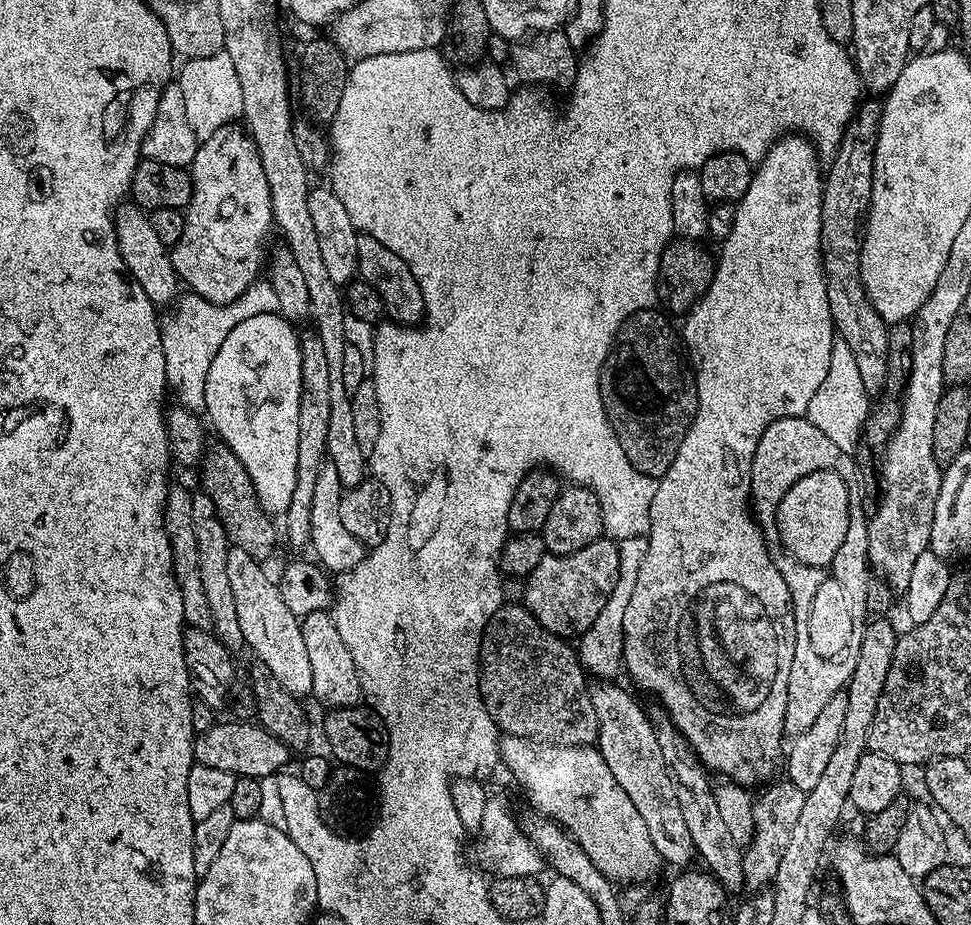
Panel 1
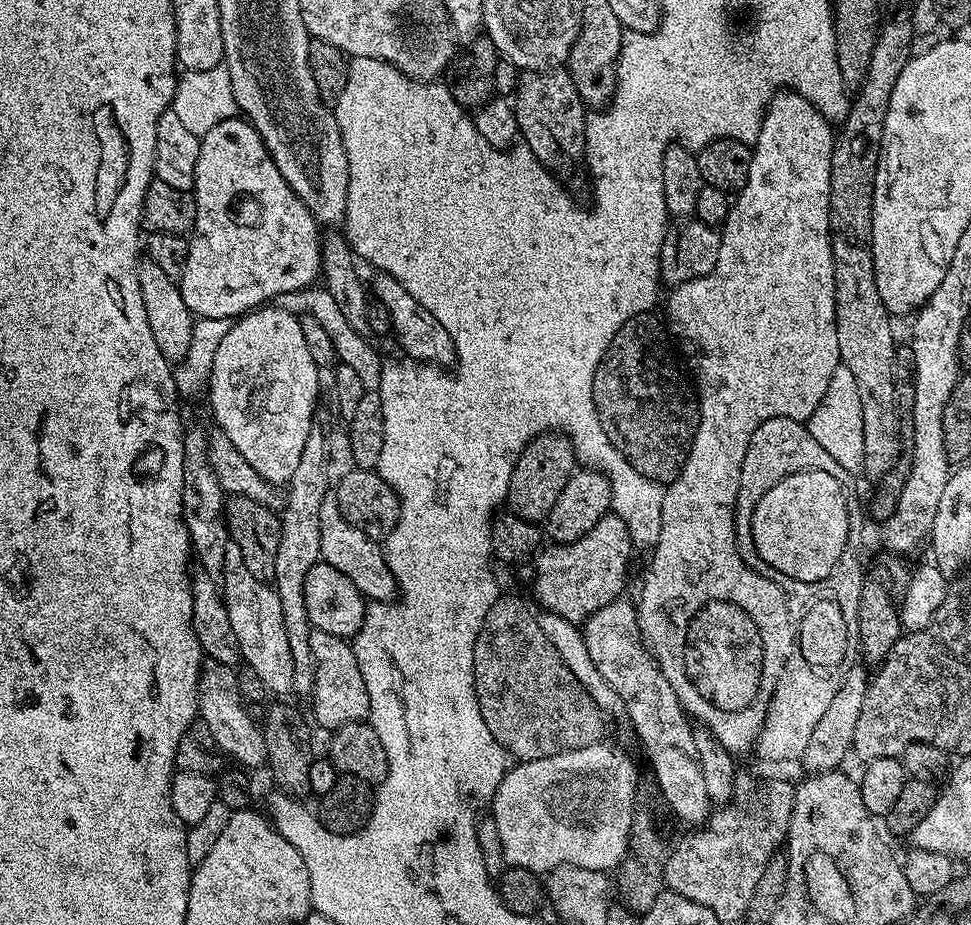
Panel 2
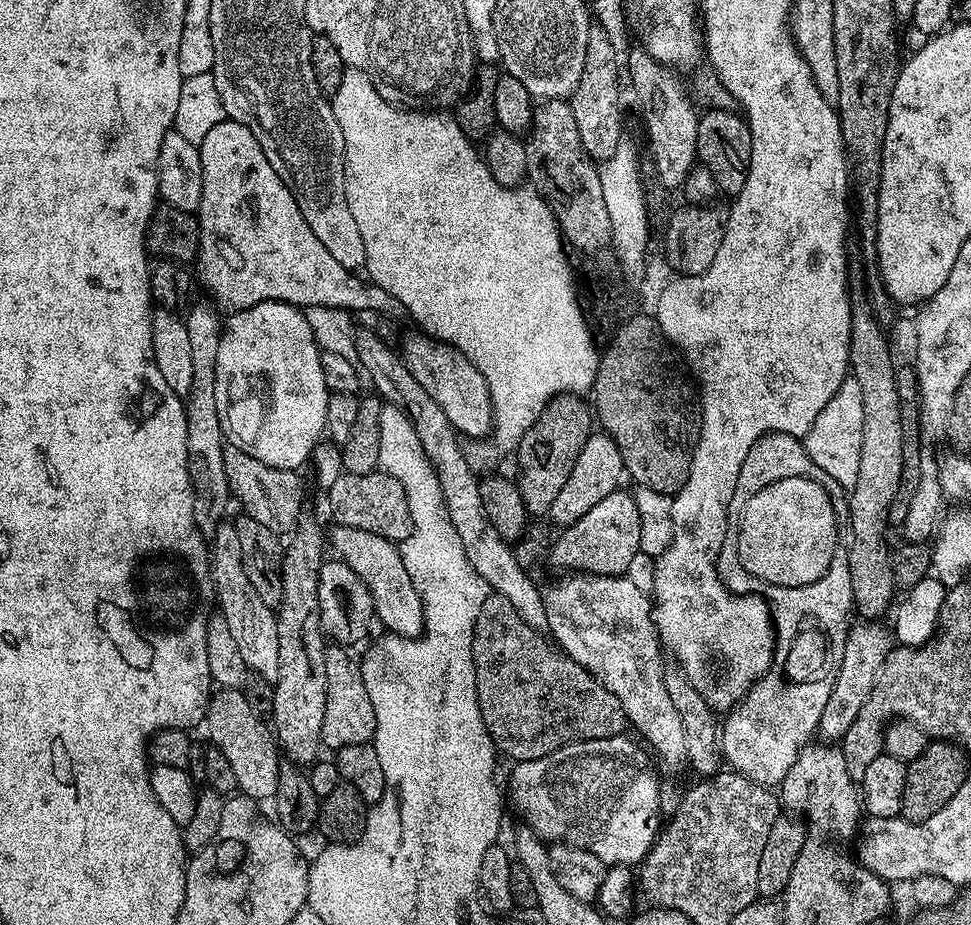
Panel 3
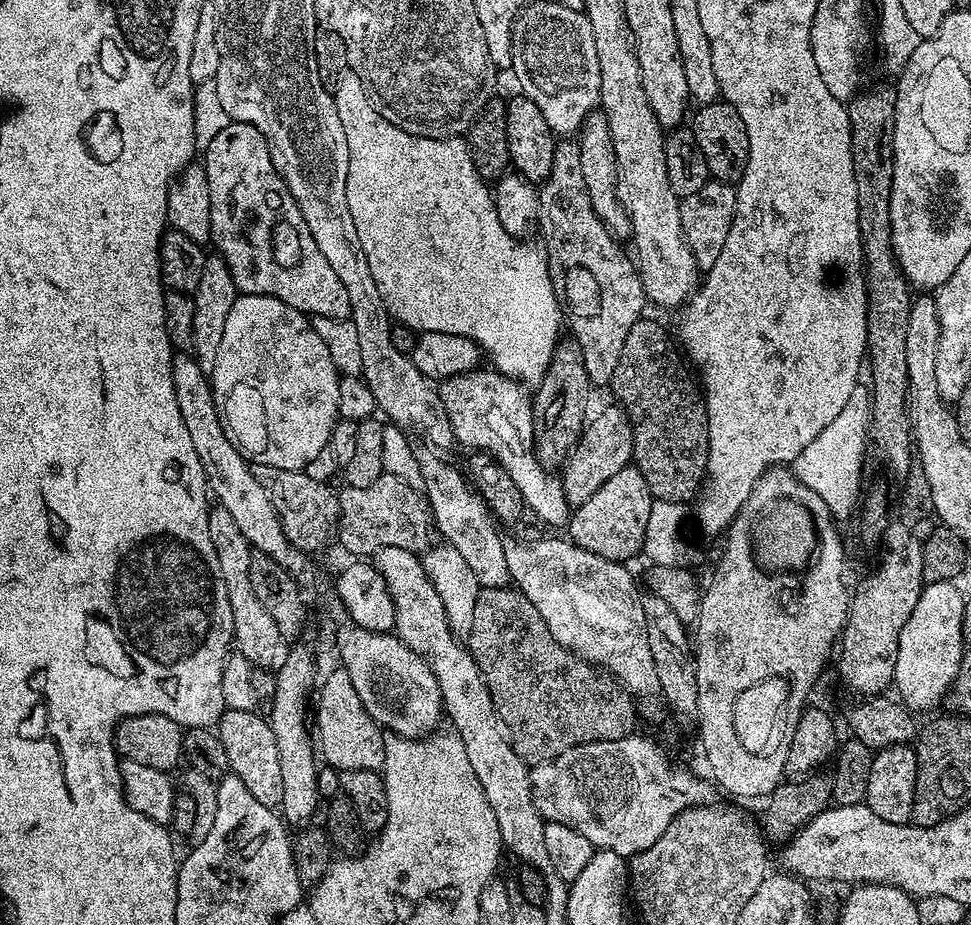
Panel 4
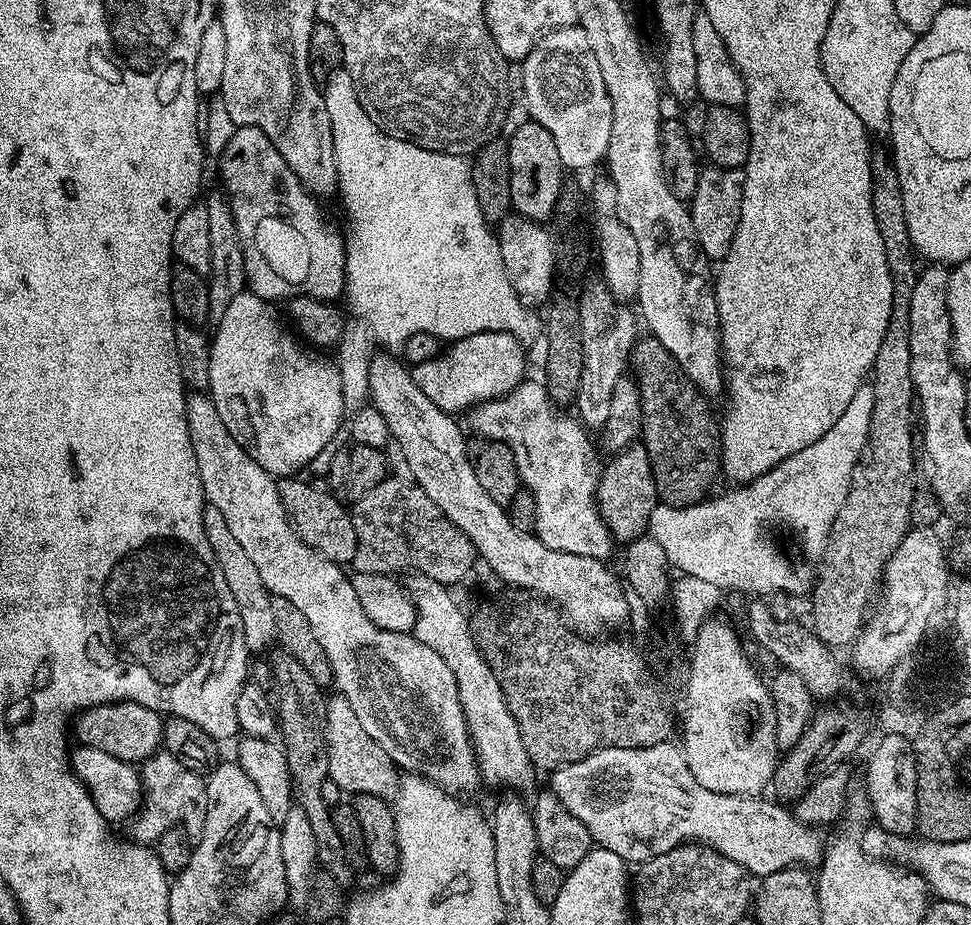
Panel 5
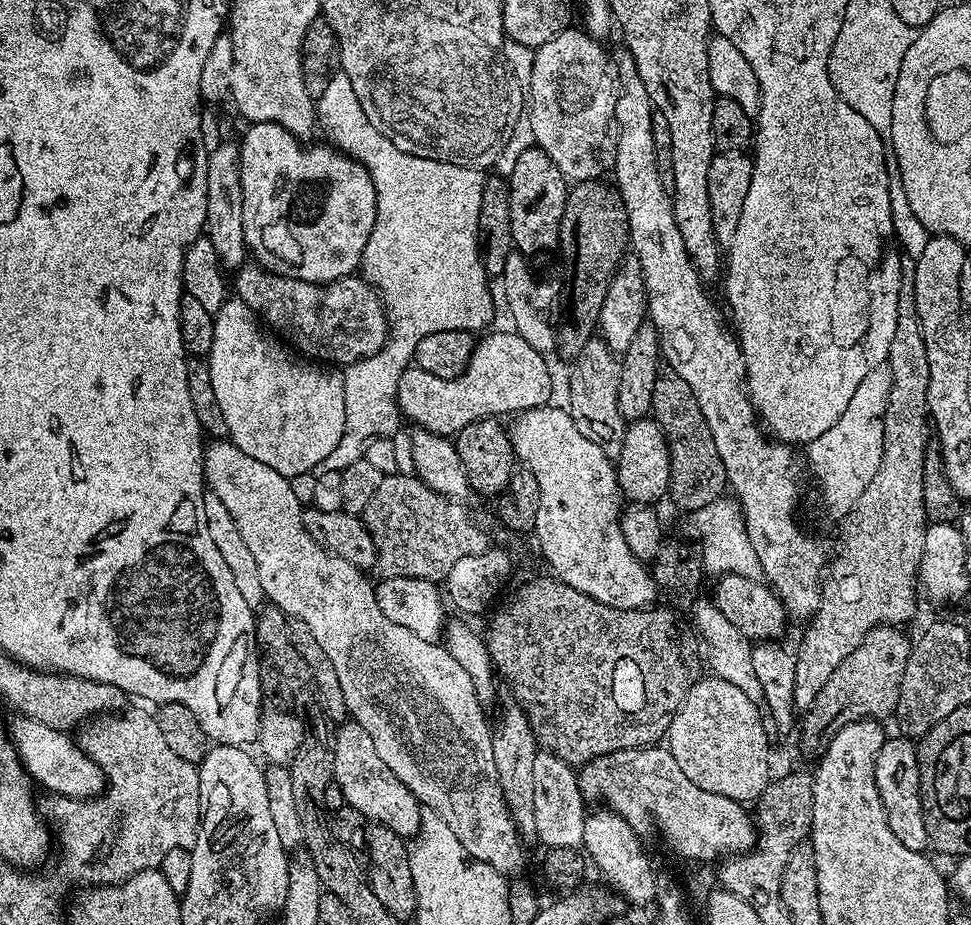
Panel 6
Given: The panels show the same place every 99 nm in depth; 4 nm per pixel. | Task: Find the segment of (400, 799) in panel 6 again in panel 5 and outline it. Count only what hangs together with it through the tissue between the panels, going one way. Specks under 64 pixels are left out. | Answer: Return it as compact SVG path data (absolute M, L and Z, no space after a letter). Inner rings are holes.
M329 695L327 702L324 733L328 743L328 779L338 782L341 793L365 792L391 801L400 788L401 769L396 767L390 754L386 754L386 750L382 750L382 746L378 746L378 742L370 738L370 734L366 734L362 722L358 722L354 710L350 710L350 702L346 702L344 696Z

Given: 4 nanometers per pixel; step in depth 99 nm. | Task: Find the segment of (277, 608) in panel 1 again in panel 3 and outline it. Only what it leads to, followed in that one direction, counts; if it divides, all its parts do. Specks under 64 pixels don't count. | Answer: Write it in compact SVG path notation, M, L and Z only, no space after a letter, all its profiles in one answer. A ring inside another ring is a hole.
M225 522L216 528L216 535L210 540L210 559L212 562L212 582L216 589L219 615L226 618L234 642L246 661L249 672L262 674L262 678L275 682L278 678L278 626L276 612L262 602L262 598L250 586L242 562L242 542L236 533L235 523Z

